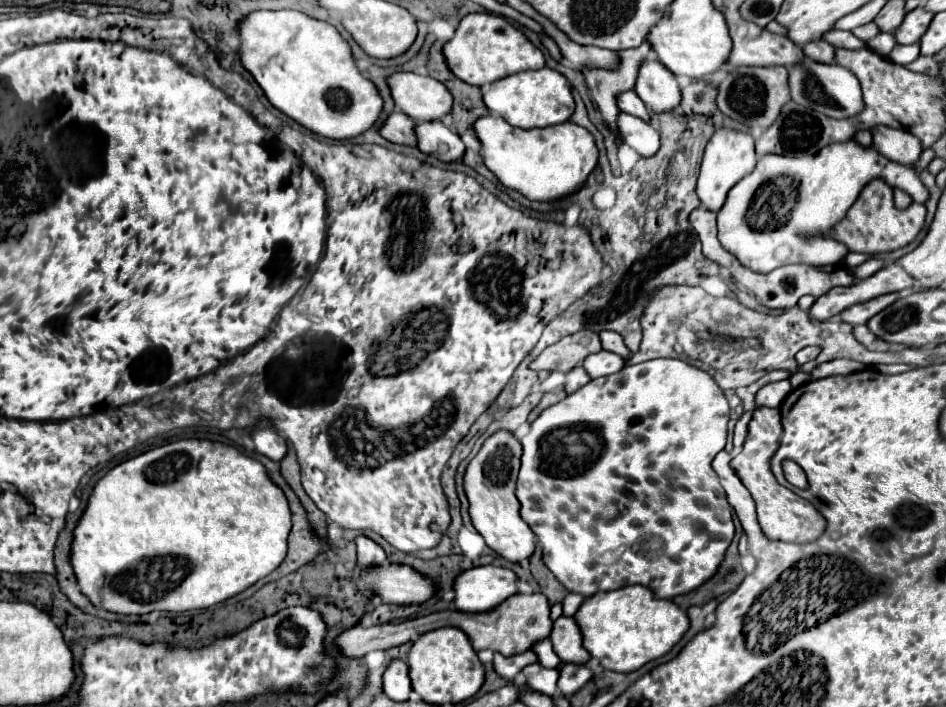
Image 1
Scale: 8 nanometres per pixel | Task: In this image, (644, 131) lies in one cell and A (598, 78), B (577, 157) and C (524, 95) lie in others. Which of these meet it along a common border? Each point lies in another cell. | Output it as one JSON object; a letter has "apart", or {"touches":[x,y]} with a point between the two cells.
{"A":{"touches":[616,126]},"B":"apart","C":"apart"}

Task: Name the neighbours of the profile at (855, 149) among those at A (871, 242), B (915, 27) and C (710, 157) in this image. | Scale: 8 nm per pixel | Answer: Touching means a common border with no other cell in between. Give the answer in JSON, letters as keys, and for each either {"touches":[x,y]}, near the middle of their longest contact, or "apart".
{"A":{"touches":[851,206]},"B":"apart","C":{"touches":[736,183]}}

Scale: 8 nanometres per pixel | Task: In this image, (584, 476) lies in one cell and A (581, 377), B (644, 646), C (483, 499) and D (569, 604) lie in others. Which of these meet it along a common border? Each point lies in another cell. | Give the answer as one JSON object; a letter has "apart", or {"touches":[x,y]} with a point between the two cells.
{"A":{"touches":[580,387]},"B":{"touches":[632,584]},"C":{"touches":[517,496]},"D":{"touches":[578,593]}}

